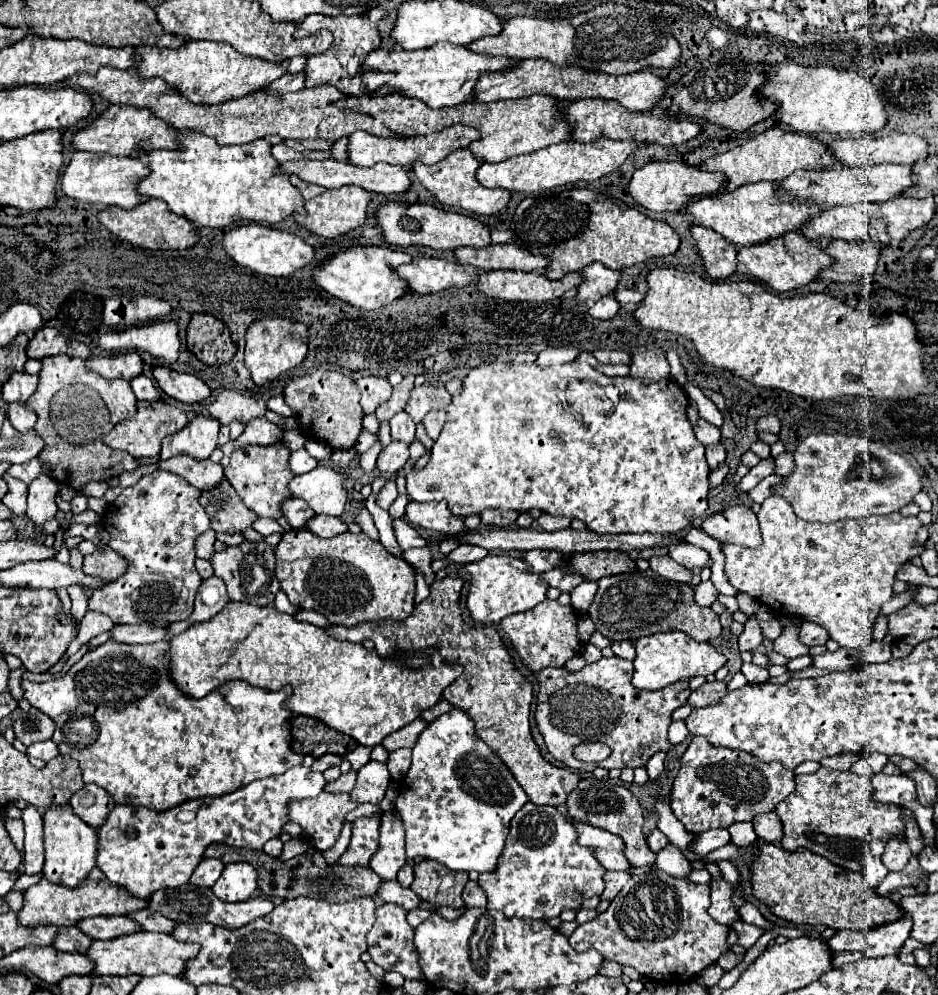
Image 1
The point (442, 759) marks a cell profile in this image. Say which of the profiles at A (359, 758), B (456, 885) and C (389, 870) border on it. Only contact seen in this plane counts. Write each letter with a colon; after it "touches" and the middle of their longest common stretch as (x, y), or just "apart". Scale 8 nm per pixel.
A: apart
B: touches (446, 865)
C: touches (404, 831)

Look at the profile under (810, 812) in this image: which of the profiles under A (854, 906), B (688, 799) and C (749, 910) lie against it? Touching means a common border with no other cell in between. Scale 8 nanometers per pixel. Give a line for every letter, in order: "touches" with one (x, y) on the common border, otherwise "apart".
A: touches (830, 861)
B: touches (788, 794)
C: apart

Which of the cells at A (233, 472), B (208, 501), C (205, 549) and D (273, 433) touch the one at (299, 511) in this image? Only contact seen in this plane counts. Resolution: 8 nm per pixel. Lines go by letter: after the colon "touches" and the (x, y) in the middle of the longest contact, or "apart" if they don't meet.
A: touches (282, 504)
B: apart
C: apart
D: apart

